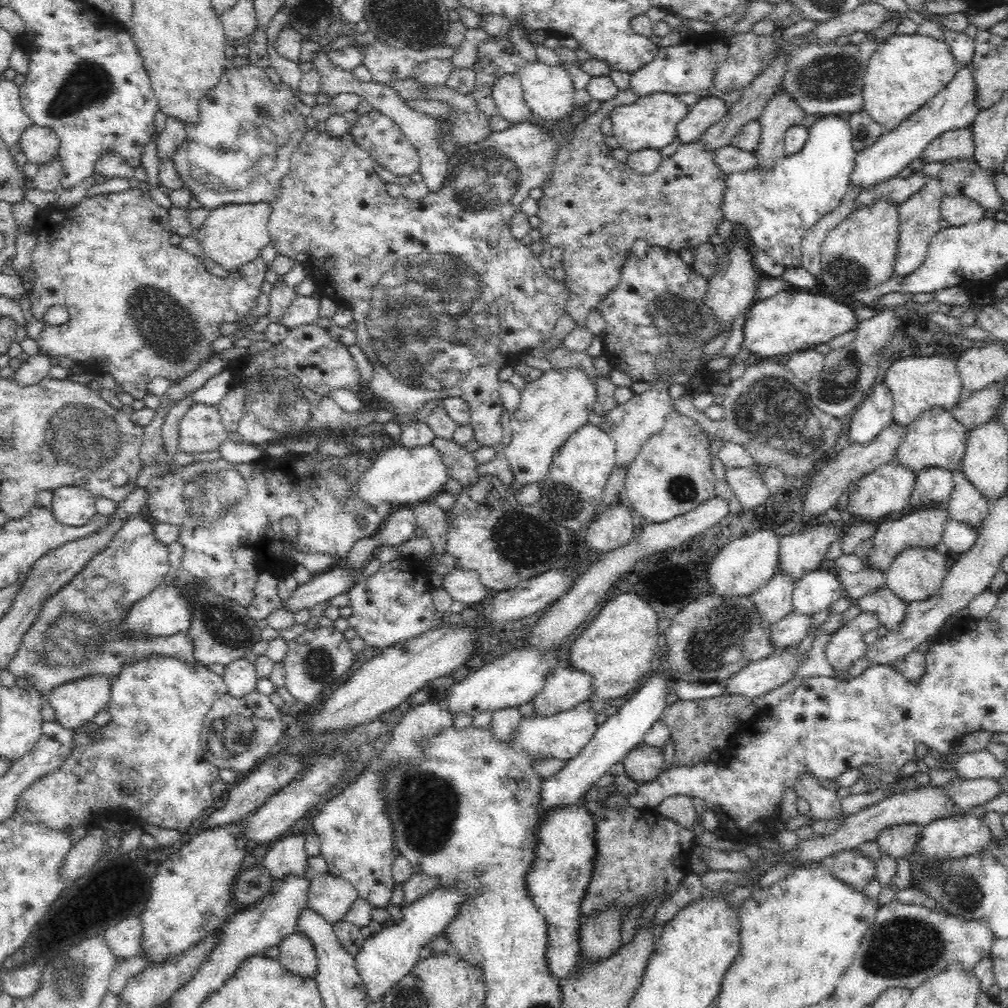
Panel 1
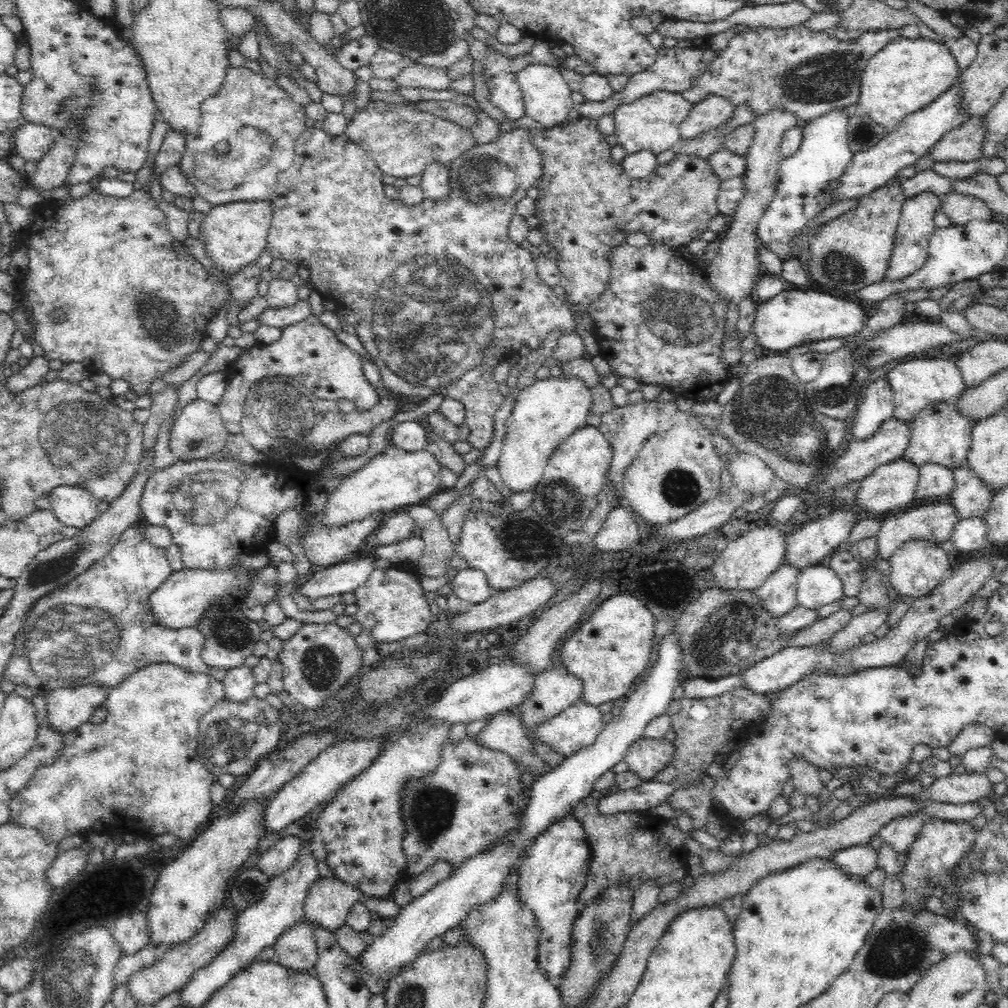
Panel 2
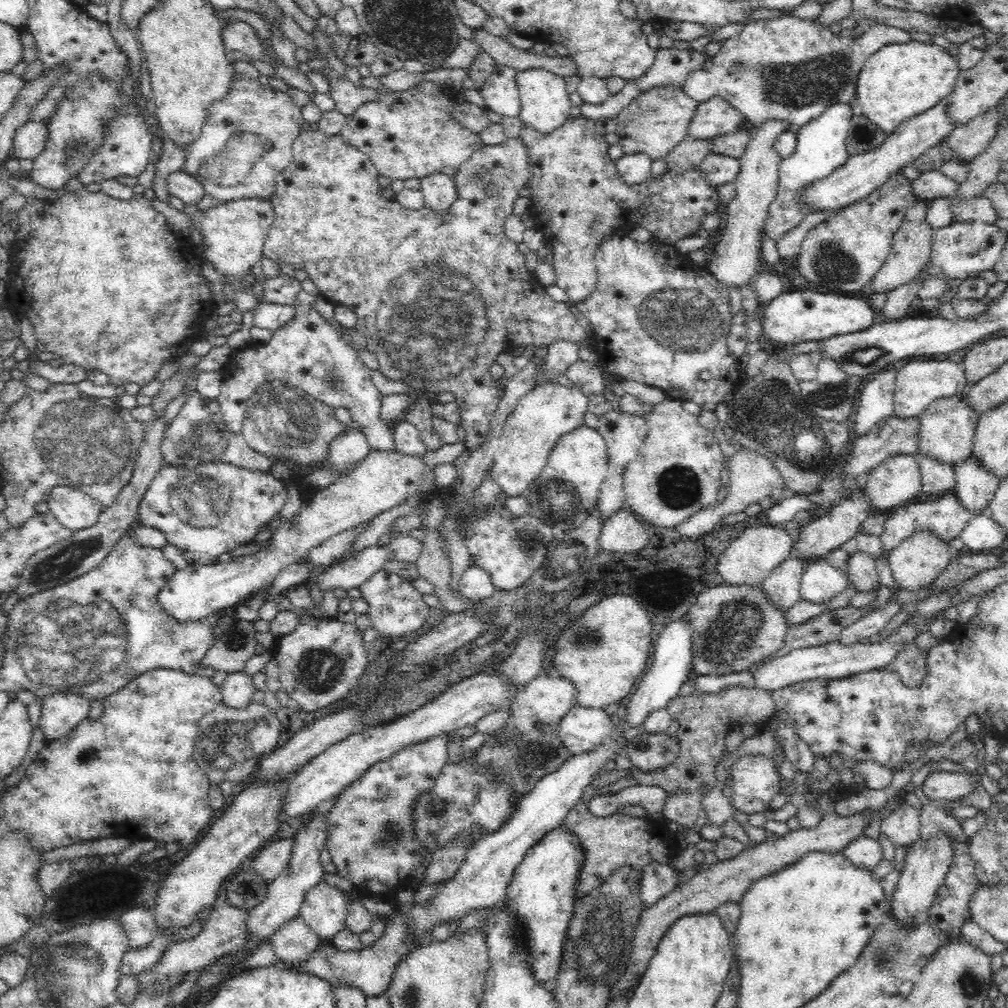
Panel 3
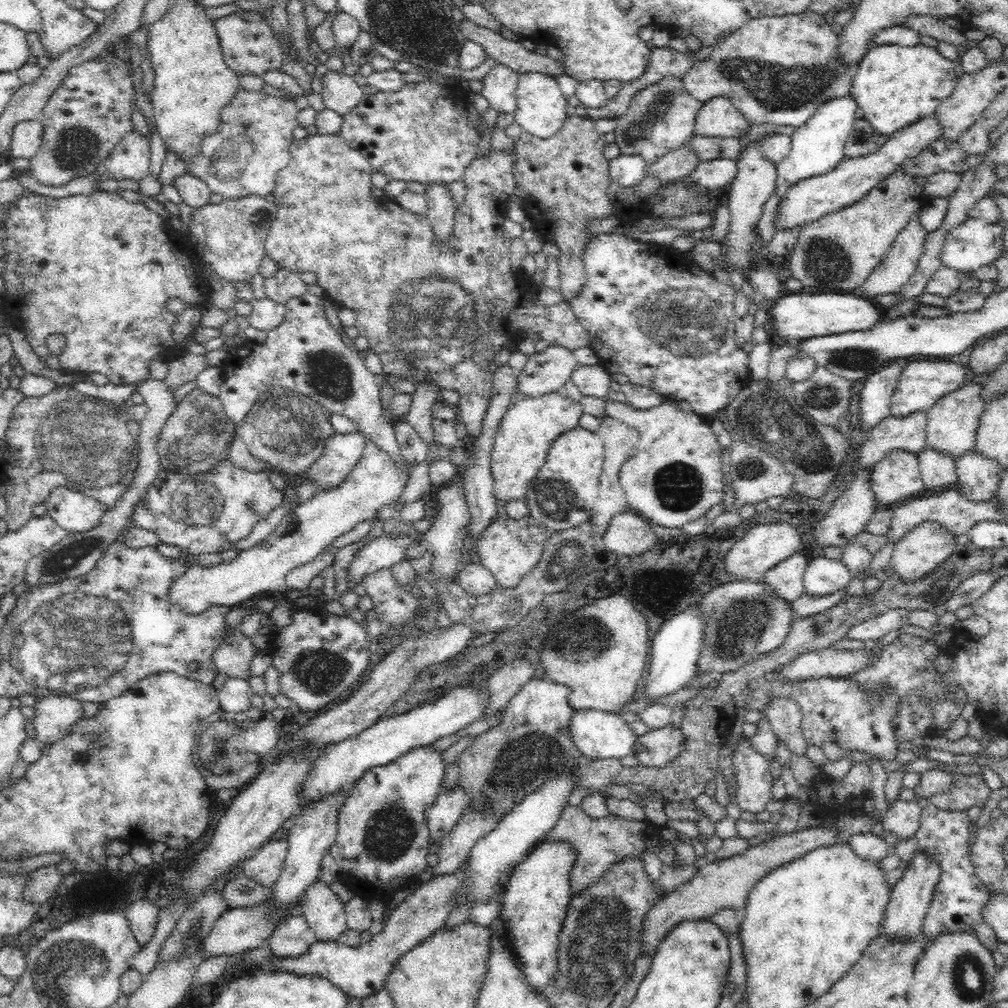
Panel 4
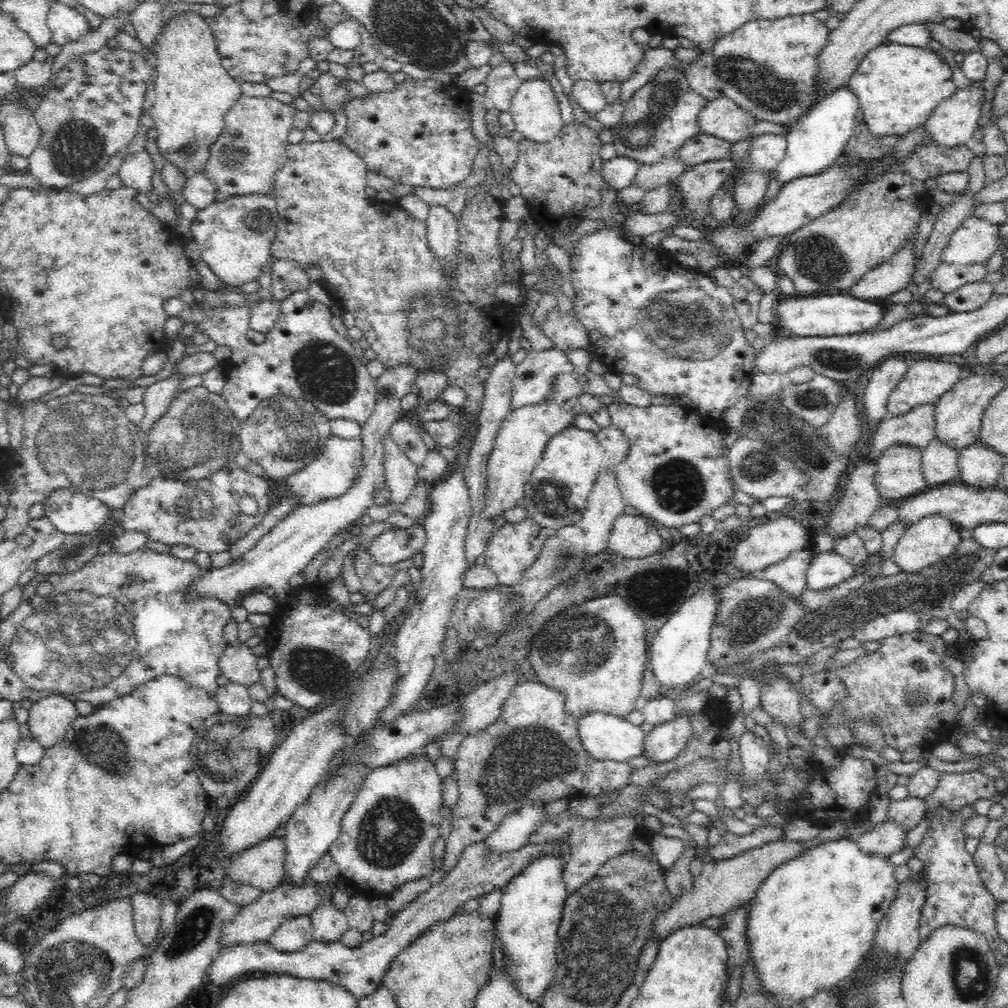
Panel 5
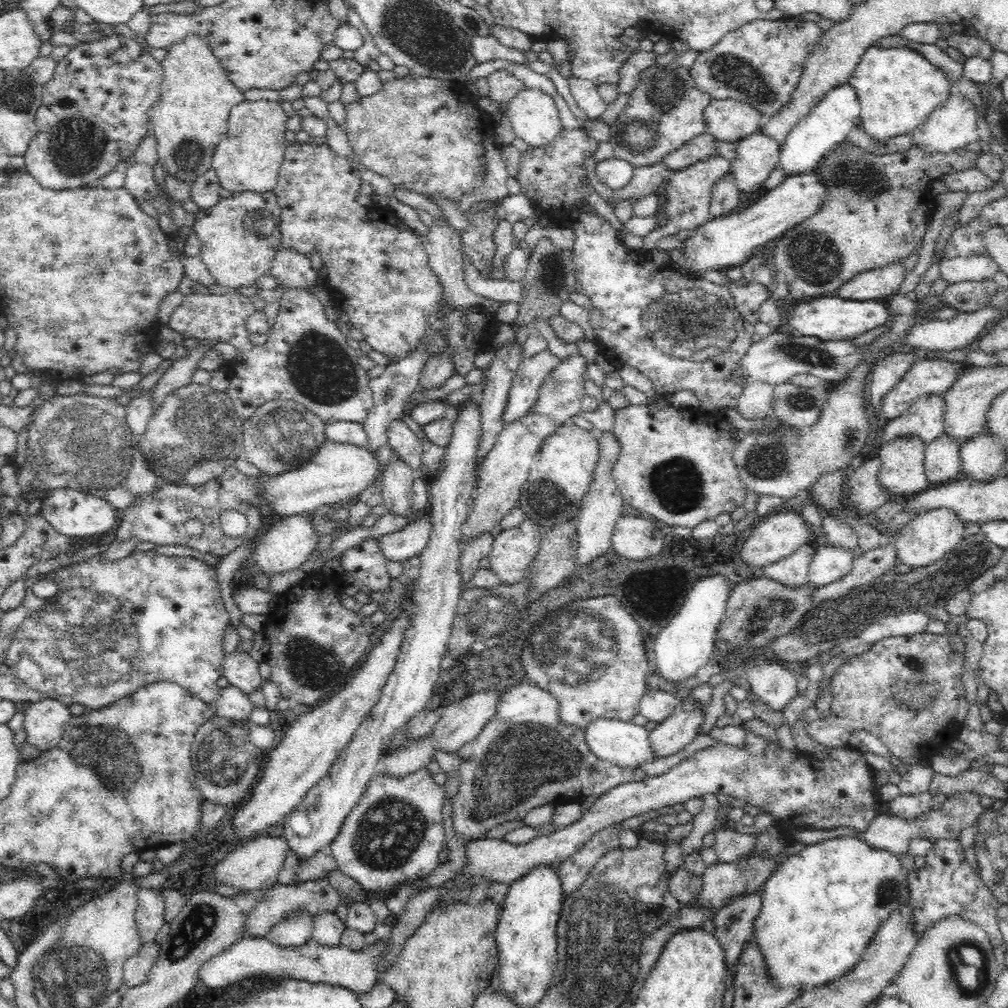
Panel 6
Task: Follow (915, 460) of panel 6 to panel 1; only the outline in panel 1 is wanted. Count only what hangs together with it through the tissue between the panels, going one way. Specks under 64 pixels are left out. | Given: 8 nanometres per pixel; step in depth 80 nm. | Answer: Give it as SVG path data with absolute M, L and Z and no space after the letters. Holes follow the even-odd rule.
M897 461L886 463L875 468L870 474L863 476L857 481L857 489L850 497L850 512L856 518L864 518L868 523L877 524L882 518L898 518L902 510L910 500L910 493L914 488L914 479L917 478L916 472L913 472L908 466L903 466Z

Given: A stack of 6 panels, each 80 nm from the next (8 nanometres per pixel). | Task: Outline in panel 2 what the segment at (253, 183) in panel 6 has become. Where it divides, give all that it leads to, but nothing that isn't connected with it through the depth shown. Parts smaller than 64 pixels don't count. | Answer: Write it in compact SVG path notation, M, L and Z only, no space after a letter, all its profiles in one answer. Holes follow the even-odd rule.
M229 67L227 70L224 82L222 83L222 88L216 95L212 95L211 98L204 100L201 106L201 125L199 126L199 133L194 135L188 135L185 138L185 151L183 157L180 159L178 167L182 171L182 174L191 182L195 190L197 191L197 196L206 198L210 204L213 206L225 205L230 202L240 202L240 201L271 201L276 198L277 195L277 178L284 170L288 170L292 161L294 160L294 144L297 138L307 129L304 122L306 120L306 115L303 106L294 103L292 97L286 90L280 88L279 85L275 83L272 79L269 79L265 75L260 76L256 72L253 72L248 67Z

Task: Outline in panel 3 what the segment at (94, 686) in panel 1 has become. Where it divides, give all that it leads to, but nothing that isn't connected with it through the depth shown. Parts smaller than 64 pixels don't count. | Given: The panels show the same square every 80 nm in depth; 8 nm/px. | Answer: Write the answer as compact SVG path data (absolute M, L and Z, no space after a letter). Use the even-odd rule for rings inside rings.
M59 692L46 695L40 702L41 715L38 727L45 742L52 742L88 717L90 698L72 692Z

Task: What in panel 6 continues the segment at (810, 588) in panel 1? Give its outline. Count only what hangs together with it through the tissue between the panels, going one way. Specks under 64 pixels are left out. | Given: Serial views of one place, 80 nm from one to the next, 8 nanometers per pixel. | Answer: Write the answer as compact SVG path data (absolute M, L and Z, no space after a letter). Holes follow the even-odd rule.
M830 545L817 548L809 567L808 584L823 587L845 577L852 570L857 551Z

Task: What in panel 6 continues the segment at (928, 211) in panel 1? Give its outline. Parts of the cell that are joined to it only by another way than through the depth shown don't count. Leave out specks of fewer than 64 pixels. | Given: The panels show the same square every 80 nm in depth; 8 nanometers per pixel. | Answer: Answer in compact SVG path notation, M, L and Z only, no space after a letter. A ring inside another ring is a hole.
M899 260L898 263L857 274L840 287L834 297L857 302L886 300L895 293L904 277L904 266Z

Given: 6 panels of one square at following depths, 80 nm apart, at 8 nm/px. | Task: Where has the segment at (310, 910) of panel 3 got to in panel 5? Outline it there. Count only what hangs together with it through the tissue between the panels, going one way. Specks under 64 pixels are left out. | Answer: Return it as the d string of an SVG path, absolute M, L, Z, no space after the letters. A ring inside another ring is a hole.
M326 902L309 916L313 926L313 940L323 943L338 942L349 929L347 917L333 902Z

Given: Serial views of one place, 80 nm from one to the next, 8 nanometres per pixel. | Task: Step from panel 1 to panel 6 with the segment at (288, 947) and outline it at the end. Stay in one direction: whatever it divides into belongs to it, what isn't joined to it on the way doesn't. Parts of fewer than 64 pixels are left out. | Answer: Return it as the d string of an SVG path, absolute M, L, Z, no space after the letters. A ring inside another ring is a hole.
M293 911L281 922L274 924L266 938L278 946L300 946L311 939L314 916L308 911Z

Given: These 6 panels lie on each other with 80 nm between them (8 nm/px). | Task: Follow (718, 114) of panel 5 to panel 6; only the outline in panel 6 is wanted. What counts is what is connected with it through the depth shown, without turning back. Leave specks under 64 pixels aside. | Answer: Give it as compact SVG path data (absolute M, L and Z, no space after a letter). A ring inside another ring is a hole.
M733 99L713 100L704 111L706 132L722 142L734 143L759 131L764 117L749 104Z

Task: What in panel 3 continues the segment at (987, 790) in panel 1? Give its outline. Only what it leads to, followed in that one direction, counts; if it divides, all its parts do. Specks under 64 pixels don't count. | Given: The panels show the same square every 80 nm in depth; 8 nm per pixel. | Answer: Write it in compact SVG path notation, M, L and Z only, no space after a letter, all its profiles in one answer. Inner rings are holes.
M932 771L921 786L922 792L932 801L956 801L973 792L975 783L981 777L950 772Z

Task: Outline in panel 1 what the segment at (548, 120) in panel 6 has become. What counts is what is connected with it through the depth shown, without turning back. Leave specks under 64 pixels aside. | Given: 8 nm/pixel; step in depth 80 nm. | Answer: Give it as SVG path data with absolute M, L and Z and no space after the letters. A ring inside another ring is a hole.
M528 63L517 72L526 105L542 120L558 120L571 114L574 105L572 79L562 67Z

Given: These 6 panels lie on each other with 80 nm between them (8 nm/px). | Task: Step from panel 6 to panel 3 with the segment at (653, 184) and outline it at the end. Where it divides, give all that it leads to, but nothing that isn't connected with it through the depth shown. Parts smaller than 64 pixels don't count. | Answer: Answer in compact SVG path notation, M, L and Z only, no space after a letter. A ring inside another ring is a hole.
M684 139L677 144L664 158L666 172L670 170L690 170L708 155L710 141L708 139Z

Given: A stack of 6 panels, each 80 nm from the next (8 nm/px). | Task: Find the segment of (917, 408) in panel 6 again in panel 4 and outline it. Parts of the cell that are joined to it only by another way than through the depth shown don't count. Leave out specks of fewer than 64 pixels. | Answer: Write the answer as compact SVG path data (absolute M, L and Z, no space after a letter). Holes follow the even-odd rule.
M927 411L908 417L888 416L868 432L868 440L860 448L858 466L873 468L890 450L905 450L918 454L926 445Z

